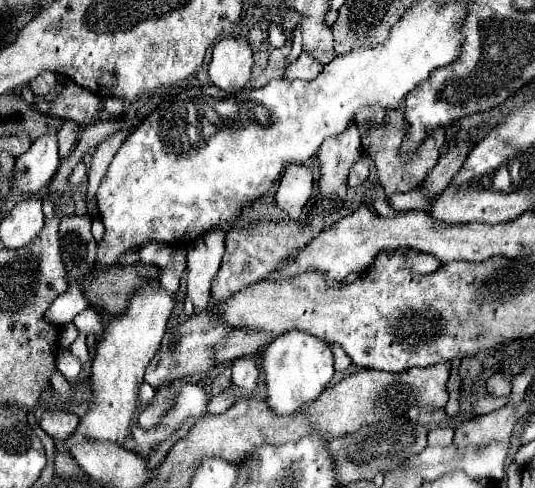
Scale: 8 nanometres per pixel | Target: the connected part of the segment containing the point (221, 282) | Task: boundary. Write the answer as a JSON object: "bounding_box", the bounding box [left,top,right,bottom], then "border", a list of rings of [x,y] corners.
{"bounding_box":[212,212,336,300],"border":[[[324,212],[320,216],[314,216],[308,222],[258,222],[250,226],[236,226],[230,228],[226,234],[226,254],[222,258],[222,266],[212,280],[212,296],[218,300],[228,298],[228,294],[234,294],[242,290],[248,284],[256,284],[262,278],[268,278],[282,262],[296,260],[296,254],[316,238],[316,234],[332,228],[336,224],[336,216],[330,212]]]}

